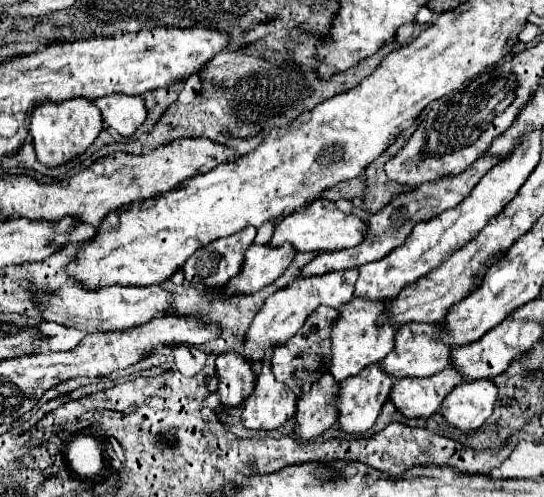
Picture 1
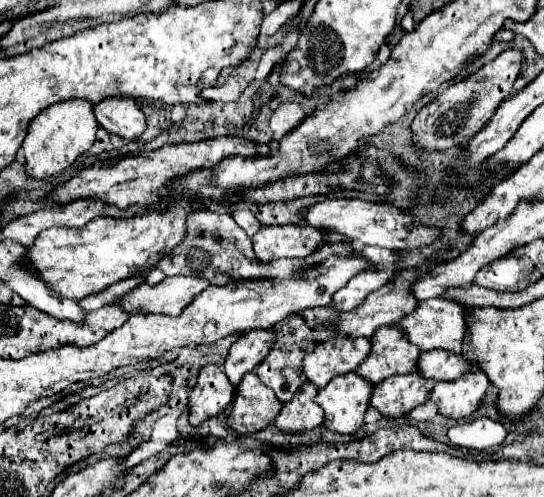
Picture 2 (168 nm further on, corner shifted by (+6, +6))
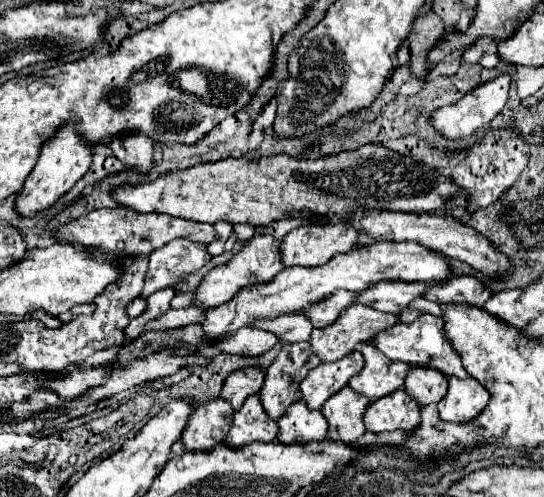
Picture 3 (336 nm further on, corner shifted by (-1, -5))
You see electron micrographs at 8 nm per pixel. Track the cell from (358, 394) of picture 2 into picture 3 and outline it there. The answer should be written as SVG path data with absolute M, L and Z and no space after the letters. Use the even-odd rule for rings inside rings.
M348 386L328 398L320 408L328 420L328 438L344 444L354 444L366 432L362 412L368 404L370 400L366 400L366 396L350 390Z

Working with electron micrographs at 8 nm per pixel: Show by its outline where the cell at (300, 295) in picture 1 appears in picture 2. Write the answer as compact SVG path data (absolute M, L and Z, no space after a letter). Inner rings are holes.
M253 329L251 333L239 335L239 339L231 345L229 355L225 359L225 375L233 385L241 381L241 377L259 365L277 341L277 333L273 329Z

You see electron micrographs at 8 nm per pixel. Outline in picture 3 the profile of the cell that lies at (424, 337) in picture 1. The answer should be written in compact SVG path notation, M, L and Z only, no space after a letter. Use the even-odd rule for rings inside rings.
M362 344L360 352L364 352L366 364L356 376L350 378L348 388L368 396L370 400L378 400L404 386L404 378L410 370L410 364L388 360L372 344Z

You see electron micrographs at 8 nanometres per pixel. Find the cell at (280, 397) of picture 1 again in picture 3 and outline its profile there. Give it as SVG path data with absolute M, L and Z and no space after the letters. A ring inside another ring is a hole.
M254 394L246 398L246 402L238 412L234 412L234 420L224 444L230 448L242 448L256 440L272 442L276 434L278 434L278 424L272 418L268 418L268 414L260 404L260 398Z

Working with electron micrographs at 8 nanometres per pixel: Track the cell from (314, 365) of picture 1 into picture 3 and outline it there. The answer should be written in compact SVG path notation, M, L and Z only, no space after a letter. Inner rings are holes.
M298 342L298 344L282 344L282 350L278 352L276 360L270 364L270 368L266 368L266 380L264 380L264 386L260 390L260 402L262 402L262 408L266 410L266 414L272 418L272 420L278 420L284 410L298 402L302 398L300 394L300 382L302 378L306 378L306 374L316 368L320 364L318 356L310 350L310 344L308 342Z

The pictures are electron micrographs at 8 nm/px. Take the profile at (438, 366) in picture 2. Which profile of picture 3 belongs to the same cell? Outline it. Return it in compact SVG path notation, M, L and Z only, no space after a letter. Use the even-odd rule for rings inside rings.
M416 366L416 368L410 368L404 390L414 400L418 400L420 406L428 406L428 404L436 404L438 400L442 400L446 396L448 380L438 370Z

